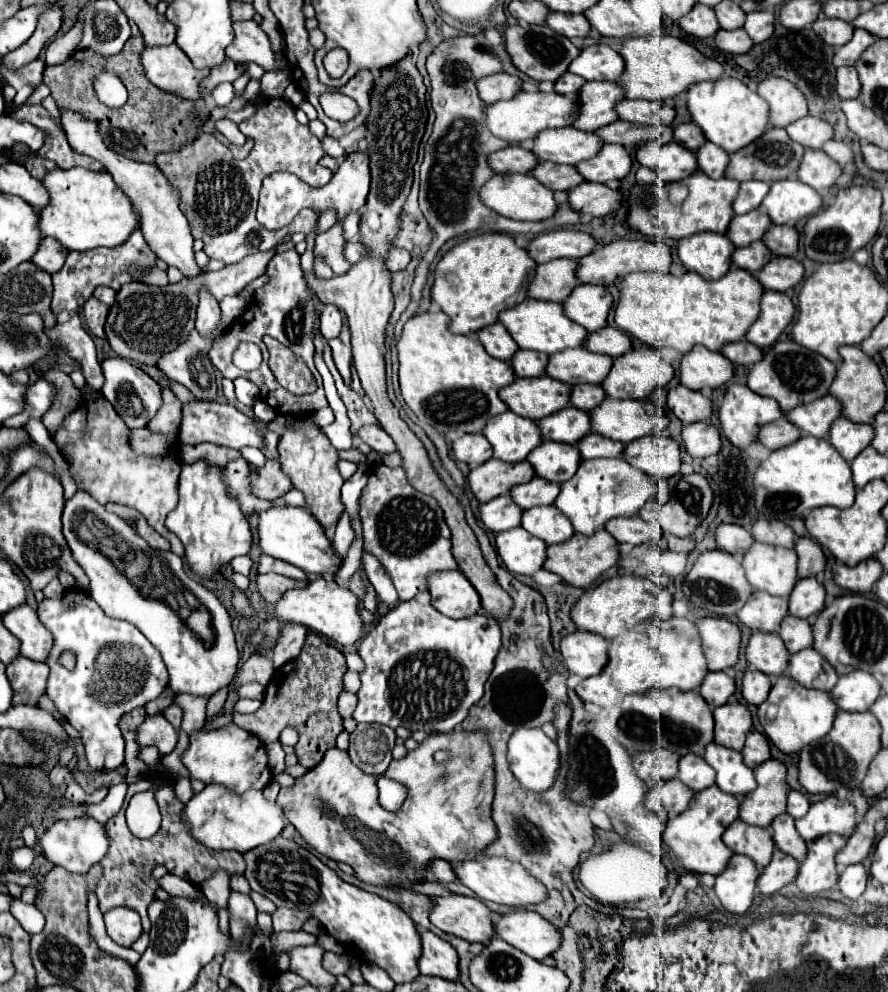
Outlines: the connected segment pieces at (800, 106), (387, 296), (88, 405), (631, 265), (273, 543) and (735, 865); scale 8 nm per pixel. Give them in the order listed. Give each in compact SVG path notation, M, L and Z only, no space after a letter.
M766 78L758 84L758 94L770 106L770 124L776 128L786 128L794 120L808 114L806 98L802 92L784 78Z
M412 54L398 60L394 66L382 68L380 76L374 82L374 88L370 92L370 114L364 122L366 128L366 142L368 142L368 158L370 158L370 194L368 194L368 208L360 218L360 234L358 240L366 248L366 256L356 262L348 274L334 276L328 282L318 282L314 274L310 276L310 286L318 294L318 298L324 304L336 304L342 308L342 312L348 318L350 332L352 332L352 354L354 354L354 366L360 376L362 388L370 402L374 404L374 416L378 418L380 426L388 432L388 436L394 440L396 450L402 456L402 468L406 472L408 482L422 494L432 496L438 506L444 510L446 524L452 532L452 554L458 562L458 570L470 580L470 584L480 594L484 610L494 618L504 618L510 612L512 598L502 590L492 574L492 570L486 566L480 546L476 542L476 536L472 528L464 520L464 510L460 502L448 492L448 488L442 484L438 474L434 472L428 454L422 446L422 442L414 436L414 432L406 426L406 422L400 418L398 410L392 406L386 394L386 374L384 374L384 338L386 338L386 324L394 310L394 298L390 290L390 270L386 268L386 256L392 248L392 240L396 238L400 230L400 214L402 206L410 194L412 188L412 166L416 164L418 144L424 134L424 126L428 120L426 110L426 98L424 98L424 84L422 74L418 72Z
M162 390L162 406L152 418L150 424L146 424L146 430L152 434L162 434L170 442L170 448L164 456L146 456L134 452L130 446L130 430L122 422L122 418L116 414L112 404L102 396L84 396L84 404L80 404L74 412L70 412L62 426L50 436L56 444L60 456L68 464L68 472L72 474L78 490L86 490L94 500L100 504L116 502L130 506L144 514L148 524L170 542L170 550L178 556L182 556L182 542L174 534L170 534L164 526L166 516L174 510L178 504L178 476L180 476L180 456L178 456L178 426L182 418L182 402L170 392Z
M614 240L604 244L602 248L596 248L594 252L590 252L588 256L578 258L578 282L588 282L588 284L614 284L614 280L618 282L624 274L630 272L644 272L644 270L652 270L652 272L662 272L668 274L672 256L670 256L670 248L660 242L660 240Z
M276 504L268 510L258 512L258 536L260 536L260 548L264 554L284 560L288 564L294 564L310 576L334 576L338 562L342 562L342 558L334 554L330 540L322 532L316 518L306 508Z
M732 856L728 866L722 874L716 876L714 892L720 900L720 904L734 914L744 914L752 900L756 890L756 878L760 870L750 862L746 856Z

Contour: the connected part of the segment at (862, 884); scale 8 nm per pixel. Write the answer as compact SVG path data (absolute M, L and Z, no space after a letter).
M852 864L852 866L846 866L842 872L840 872L840 878L838 878L838 890L850 898L850 900L856 900L864 888L866 888L866 870L862 864Z

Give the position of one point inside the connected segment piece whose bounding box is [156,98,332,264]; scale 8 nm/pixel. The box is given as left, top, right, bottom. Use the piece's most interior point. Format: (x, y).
(218, 195)

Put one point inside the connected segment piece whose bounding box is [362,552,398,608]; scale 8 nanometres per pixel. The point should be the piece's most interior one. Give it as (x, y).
(387, 595)

